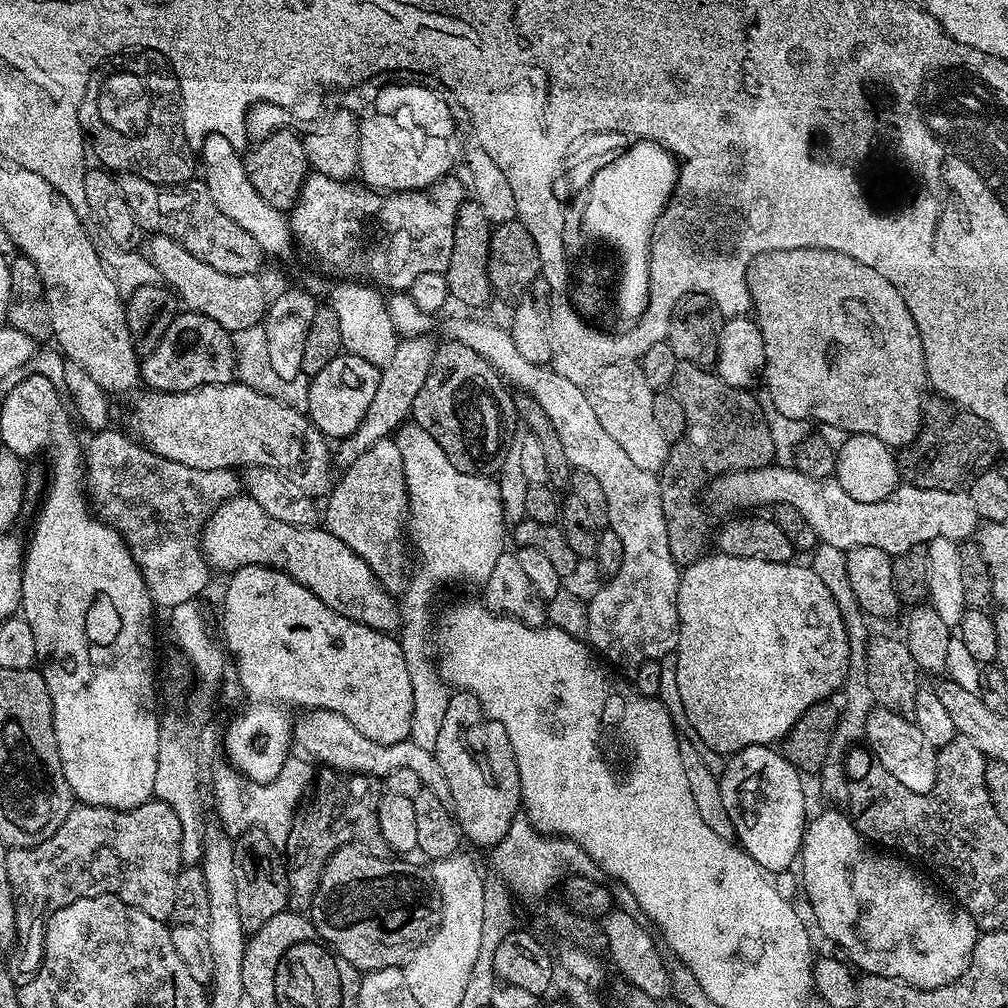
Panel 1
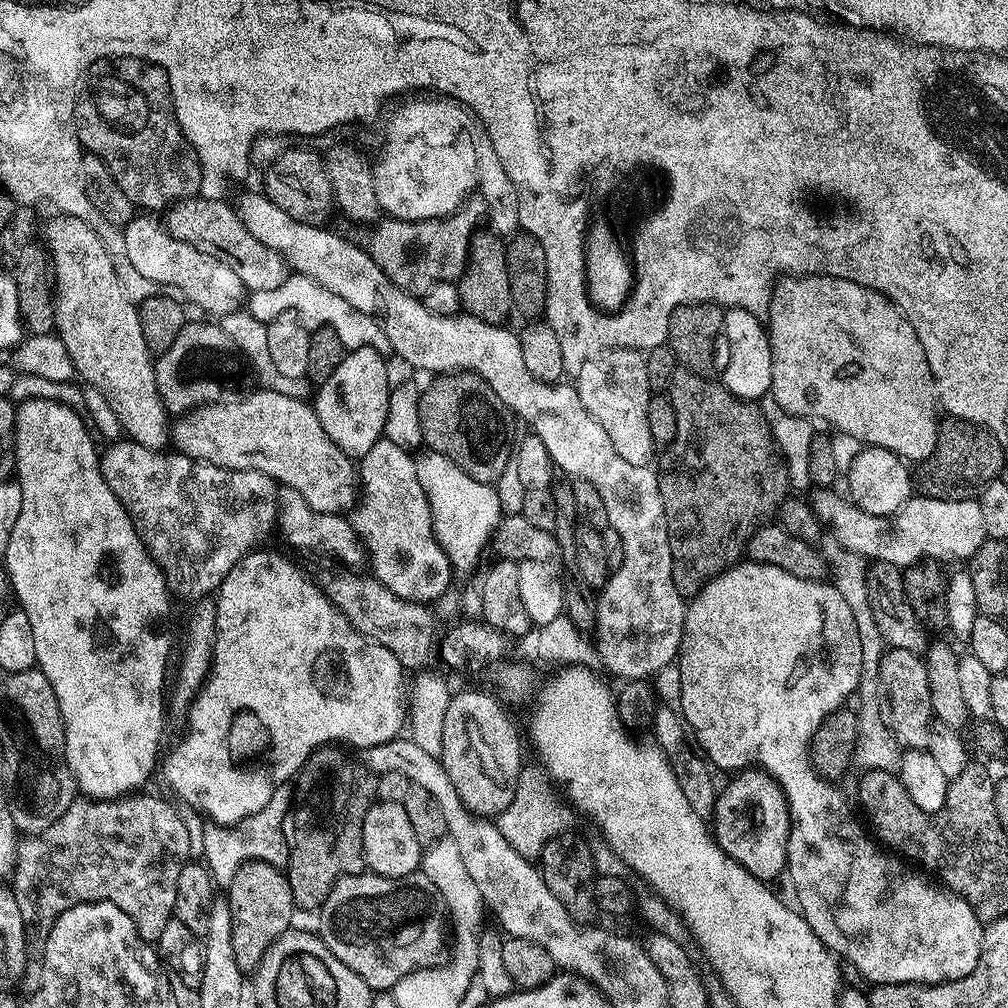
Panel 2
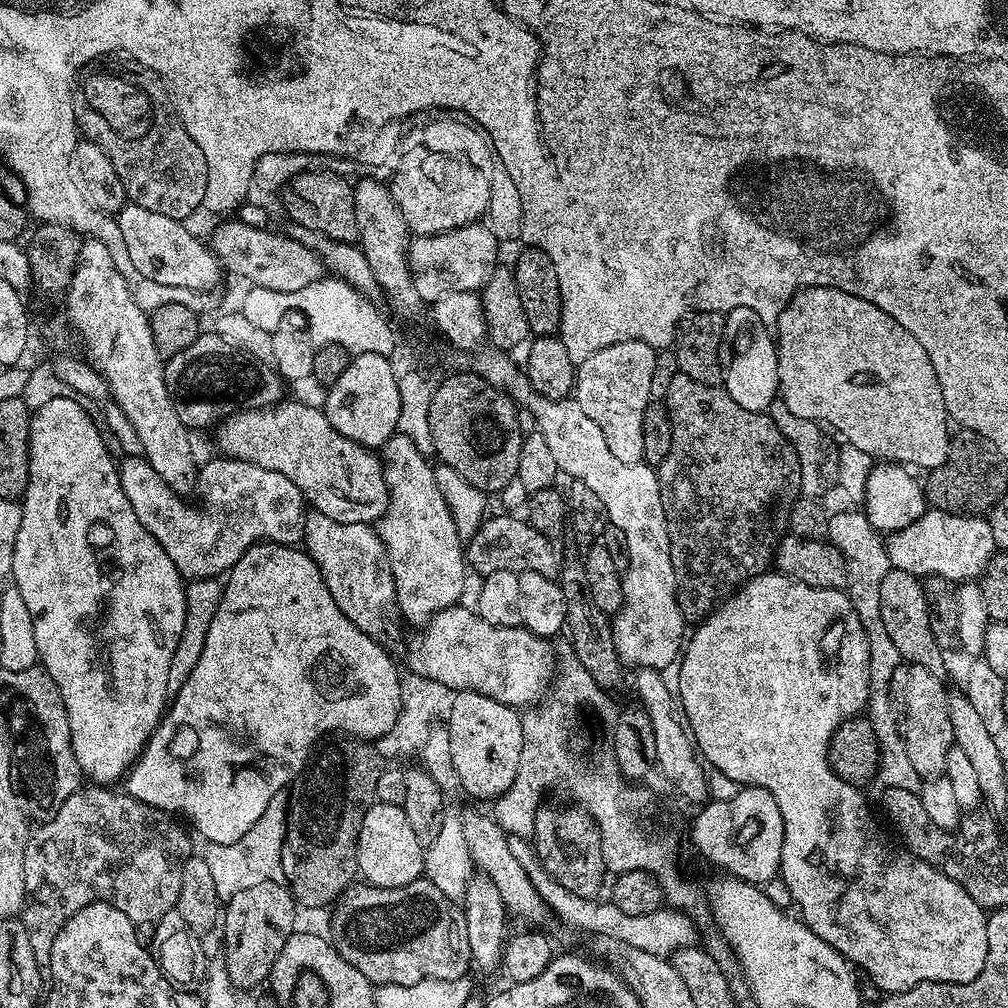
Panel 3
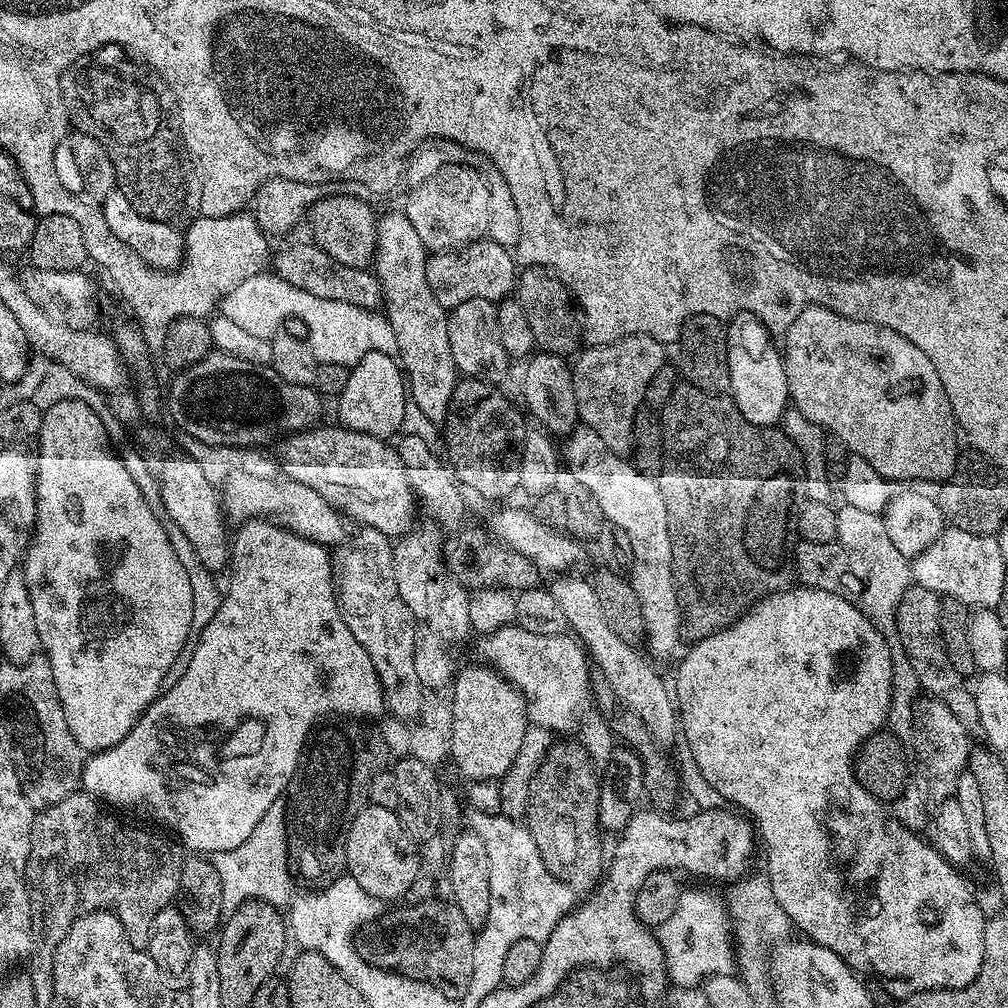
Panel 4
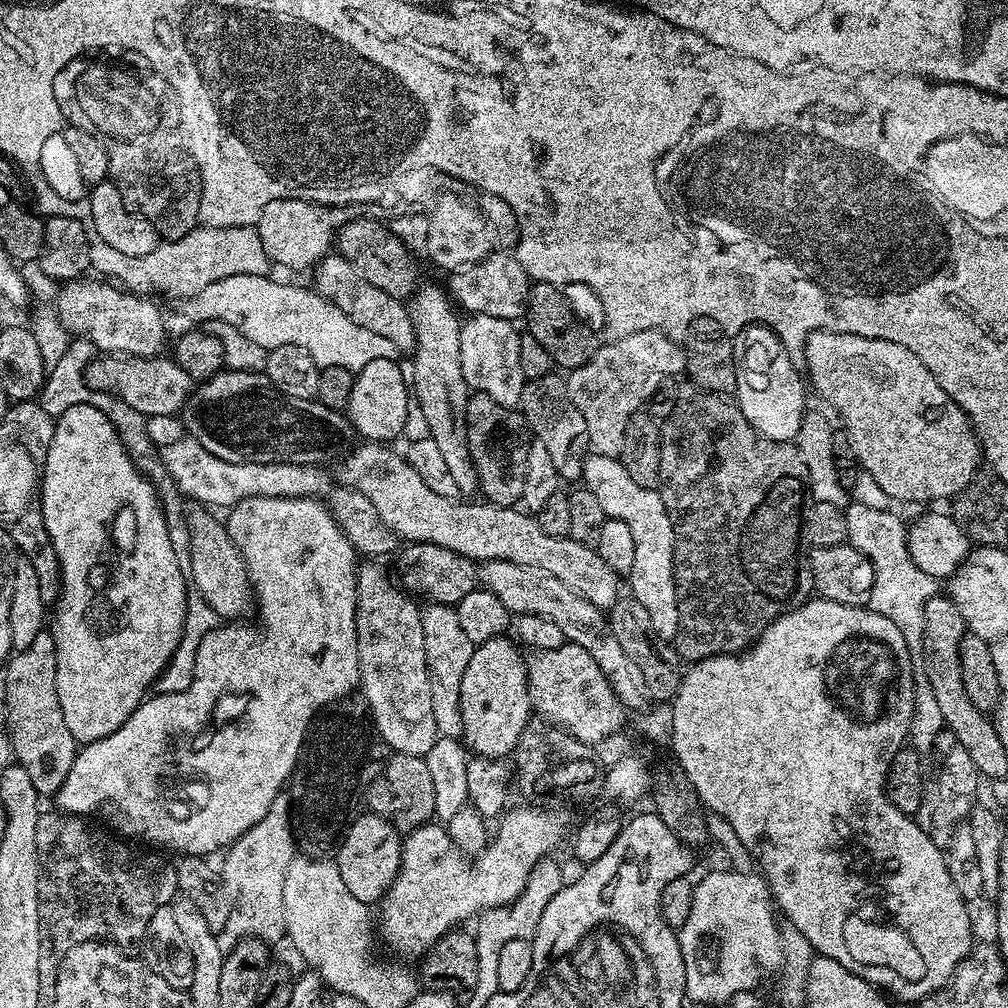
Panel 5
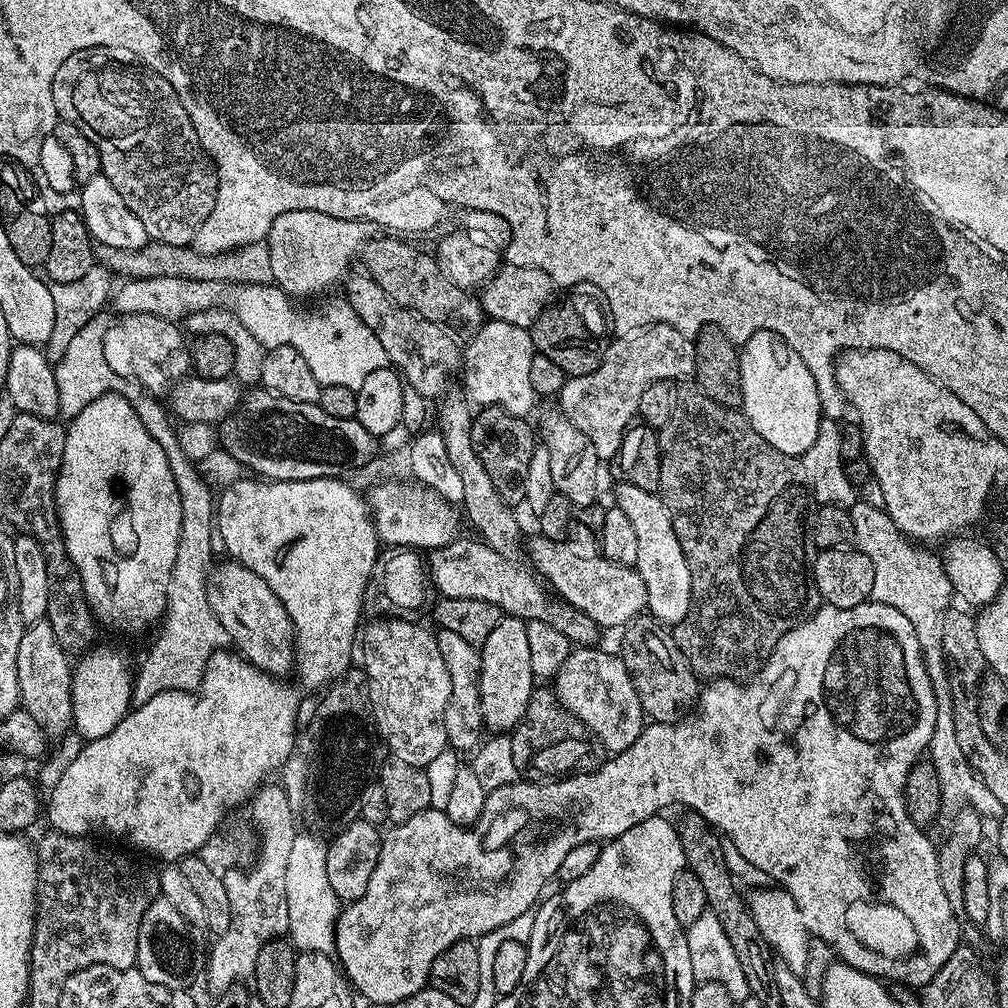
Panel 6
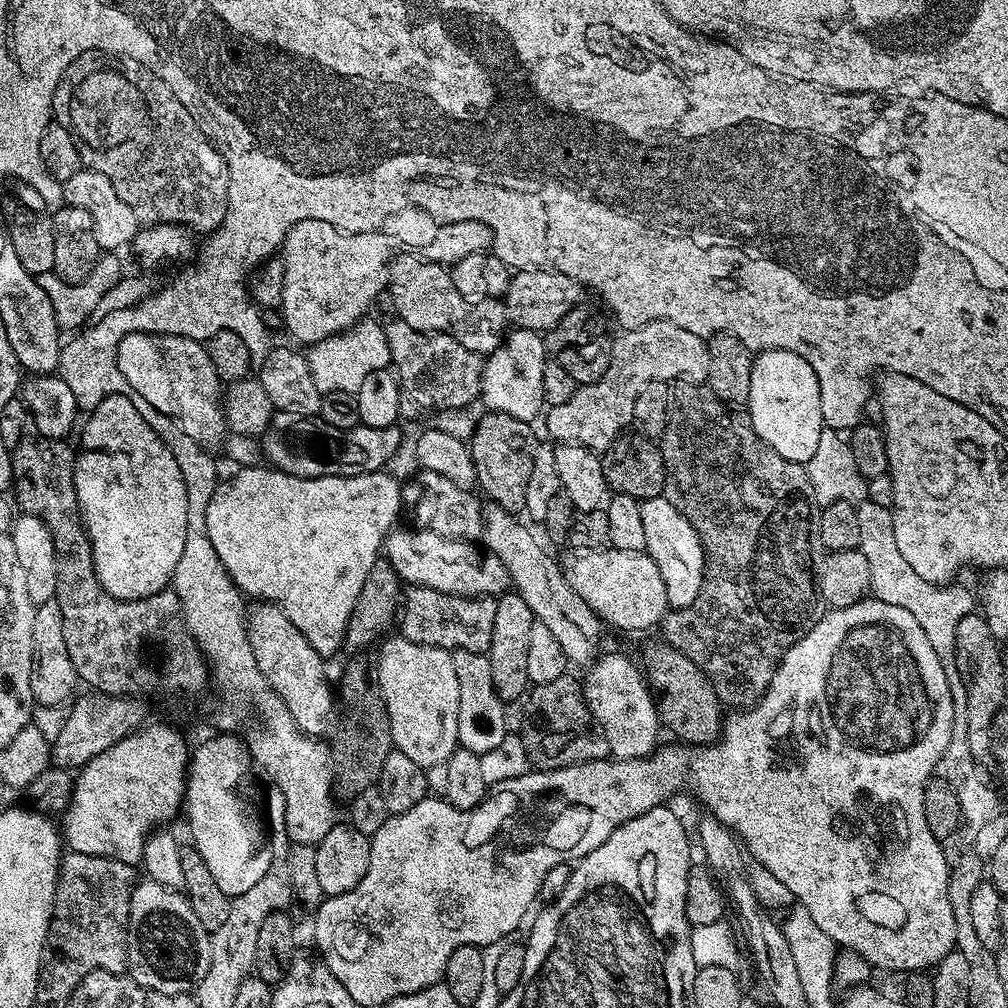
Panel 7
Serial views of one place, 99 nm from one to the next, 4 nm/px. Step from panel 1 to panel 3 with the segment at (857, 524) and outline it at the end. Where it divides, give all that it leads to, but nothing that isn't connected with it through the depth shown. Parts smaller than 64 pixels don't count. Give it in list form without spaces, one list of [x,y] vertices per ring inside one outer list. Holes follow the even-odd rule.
[[[940,508],[926,510],[910,526],[891,533],[887,537],[886,547],[888,560],[893,568],[902,570],[906,574],[914,574],[917,578],[941,576],[957,582],[972,582],[983,577],[985,566],[990,562],[993,552],[997,551],[994,534],[983,515],[943,512]]]

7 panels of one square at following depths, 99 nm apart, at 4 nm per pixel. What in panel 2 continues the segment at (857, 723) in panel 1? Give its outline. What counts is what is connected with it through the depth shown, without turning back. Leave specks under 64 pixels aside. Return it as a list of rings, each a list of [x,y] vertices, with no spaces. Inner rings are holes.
[[[833,547],[832,568],[830,564],[830,582],[842,594],[846,606],[854,613],[854,623],[858,626],[858,638],[862,642],[862,678],[858,689],[858,701],[860,708],[855,709],[858,718],[858,738],[852,751],[852,764],[860,767],[860,770],[883,768],[892,770],[900,763],[901,745],[896,743],[892,736],[892,730],[886,719],[886,704],[880,691],[880,679],[878,678],[878,666],[886,645],[882,634],[878,634],[878,626],[874,622],[874,610],[870,606],[868,594],[868,576],[866,564],[859,556],[853,556],[845,552],[843,548]]]

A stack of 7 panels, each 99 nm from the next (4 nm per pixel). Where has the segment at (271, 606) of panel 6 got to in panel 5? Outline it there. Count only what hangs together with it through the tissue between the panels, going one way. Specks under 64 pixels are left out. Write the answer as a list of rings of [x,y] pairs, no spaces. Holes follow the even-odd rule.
[[[196,506],[187,513],[188,529],[190,530],[190,558],[186,561],[190,569],[190,584],[201,601],[210,610],[216,612],[217,617],[228,622],[236,622],[240,615],[254,604],[252,584],[248,581],[248,571],[244,565],[242,554],[238,546],[230,538],[227,527],[220,524],[211,516],[209,509]],[[192,567],[192,568],[191,568]]]

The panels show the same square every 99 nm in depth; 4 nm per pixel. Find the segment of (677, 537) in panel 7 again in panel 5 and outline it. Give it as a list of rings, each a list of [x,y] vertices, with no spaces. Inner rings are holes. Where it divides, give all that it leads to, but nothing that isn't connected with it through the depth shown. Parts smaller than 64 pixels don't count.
[[[589,454],[584,458],[583,487],[598,498],[605,517],[609,520],[621,520],[630,526],[630,535],[634,537],[634,566],[626,574],[626,580],[632,583],[631,599],[642,602],[650,614],[650,626],[654,626],[657,636],[665,642],[675,641],[678,630],[678,598],[676,597],[676,571],[674,570],[674,530],[666,514],[659,491],[655,488],[638,486],[630,474],[626,474],[623,464],[615,456]]]

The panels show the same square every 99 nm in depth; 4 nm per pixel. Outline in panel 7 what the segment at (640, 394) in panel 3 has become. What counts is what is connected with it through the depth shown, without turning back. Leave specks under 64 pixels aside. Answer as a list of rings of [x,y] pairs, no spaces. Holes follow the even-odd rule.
[[[655,320],[621,333],[612,341],[612,357],[606,374],[594,382],[579,385],[569,401],[547,409],[548,432],[553,441],[577,444],[603,454],[621,439],[623,432],[620,431],[633,423],[634,402],[638,402],[642,386],[650,386],[650,382],[676,382],[681,378],[690,384],[707,381],[710,354],[705,337],[690,334],[690,330],[682,330],[682,326],[674,326],[669,320]]]

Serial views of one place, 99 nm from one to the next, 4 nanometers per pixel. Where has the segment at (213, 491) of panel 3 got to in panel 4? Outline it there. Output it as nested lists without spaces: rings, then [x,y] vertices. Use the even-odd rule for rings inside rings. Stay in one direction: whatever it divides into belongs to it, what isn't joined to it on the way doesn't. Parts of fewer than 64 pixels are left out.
[[[244,472],[232,475],[222,486],[222,507],[229,521],[243,522],[270,518],[272,523],[281,524],[286,530],[307,540],[317,540],[325,546],[339,546],[345,543],[345,517],[322,494],[302,486],[297,480],[258,478]]]

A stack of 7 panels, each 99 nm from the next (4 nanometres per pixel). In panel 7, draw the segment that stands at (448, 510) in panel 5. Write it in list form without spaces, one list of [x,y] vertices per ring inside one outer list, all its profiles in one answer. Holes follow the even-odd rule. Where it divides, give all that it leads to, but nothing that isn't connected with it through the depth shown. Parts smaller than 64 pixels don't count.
[[[607,547],[603,550],[584,550],[564,568],[568,585],[594,610],[605,625],[613,624],[624,632],[644,632],[661,623],[670,609],[666,598],[666,582],[658,574],[658,566],[647,551],[631,552]]]

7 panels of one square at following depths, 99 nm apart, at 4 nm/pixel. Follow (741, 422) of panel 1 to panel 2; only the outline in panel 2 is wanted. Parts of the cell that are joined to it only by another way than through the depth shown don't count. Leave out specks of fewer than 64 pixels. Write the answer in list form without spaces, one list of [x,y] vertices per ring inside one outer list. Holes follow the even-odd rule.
[[[678,366],[668,387],[667,395],[678,418],[676,443],[671,445],[669,456],[660,460],[658,475],[662,506],[668,523],[670,554],[674,586],[685,598],[697,596],[708,580],[725,572],[733,564],[741,563],[750,538],[765,524],[773,523],[780,503],[789,499],[788,471],[784,457],[776,449],[770,426],[759,403],[738,398],[723,383],[716,384],[707,375]]]

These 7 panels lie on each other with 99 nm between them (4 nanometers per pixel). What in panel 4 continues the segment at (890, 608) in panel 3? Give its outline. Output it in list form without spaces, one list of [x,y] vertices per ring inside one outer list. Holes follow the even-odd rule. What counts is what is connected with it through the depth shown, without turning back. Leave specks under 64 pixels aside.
[[[913,586],[906,590],[902,602],[896,611],[896,630],[898,641],[904,647],[908,655],[908,664],[916,675],[915,683],[921,689],[925,688],[931,699],[942,702],[947,706],[950,714],[958,718],[958,722],[965,724],[968,729],[975,729],[978,725],[978,702],[974,702],[972,688],[967,684],[965,677],[950,666],[950,658],[946,646],[942,642],[942,630],[940,629],[940,601],[942,597],[934,590],[926,590],[919,586]]]

